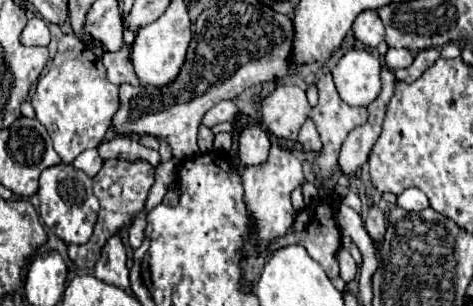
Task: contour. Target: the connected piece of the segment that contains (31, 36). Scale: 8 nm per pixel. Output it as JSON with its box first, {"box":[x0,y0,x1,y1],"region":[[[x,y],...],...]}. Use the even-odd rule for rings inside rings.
{"box":[21,18,49,46],"region":[[[31,18],[21,32],[23,46],[47,46],[49,44],[49,28],[41,18]]]}

